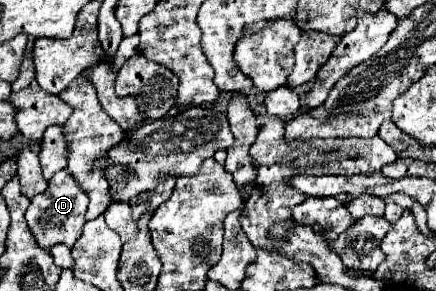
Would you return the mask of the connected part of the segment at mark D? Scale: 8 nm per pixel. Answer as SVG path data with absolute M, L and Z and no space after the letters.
M61 170L49 180L47 192L31 198L31 204L25 212L25 220L41 248L47 250L55 244L65 244L71 248L77 242L77 238L81 236L87 204L89 204L89 200L87 200L87 194L81 190L81 186L65 170Z

